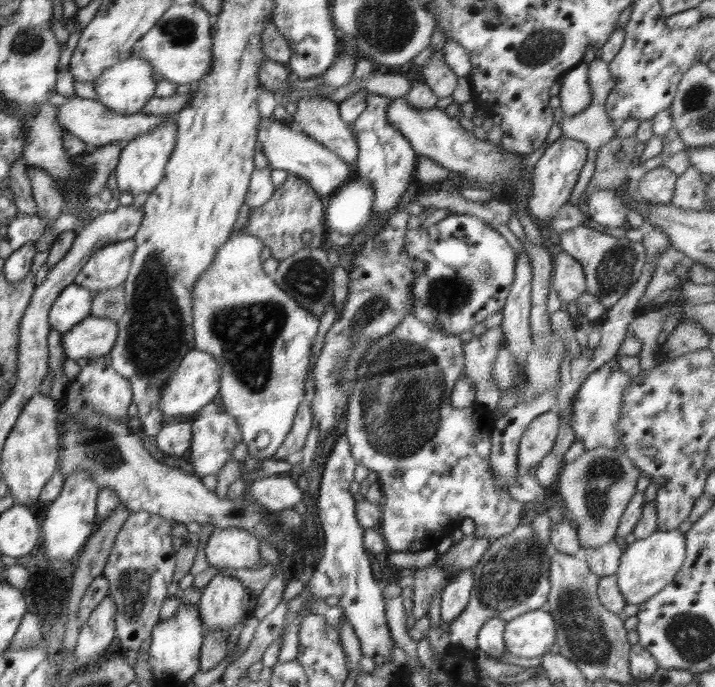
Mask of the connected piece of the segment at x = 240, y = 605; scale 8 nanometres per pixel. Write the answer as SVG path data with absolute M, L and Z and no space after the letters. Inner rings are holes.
M218 572L202 590L198 602L199 615L203 626L210 631L228 631L228 637L232 635L236 623L250 611L255 612L254 595L238 579L228 577Z

